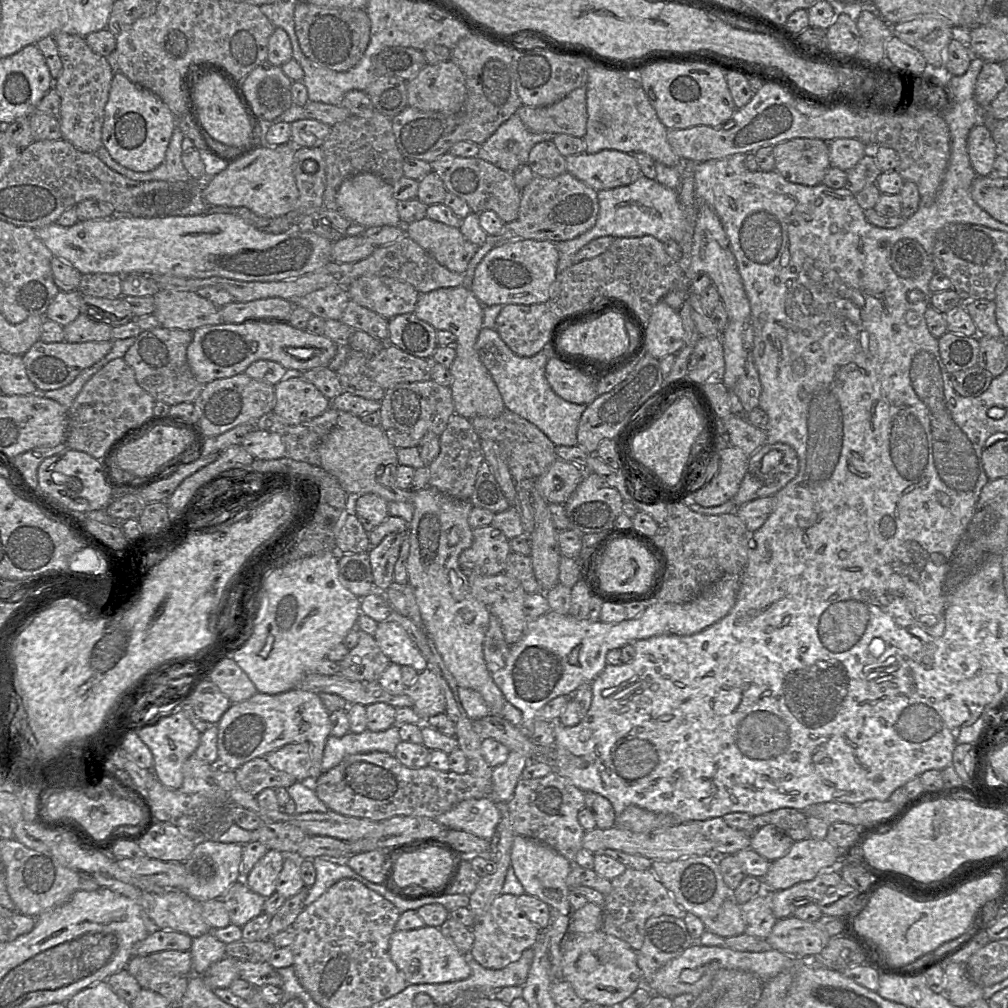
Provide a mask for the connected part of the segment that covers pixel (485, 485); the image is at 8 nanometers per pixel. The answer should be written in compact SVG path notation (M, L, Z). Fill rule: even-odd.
M485 460L480 465L470 502L473 507L484 508L493 513L500 513L510 508Z

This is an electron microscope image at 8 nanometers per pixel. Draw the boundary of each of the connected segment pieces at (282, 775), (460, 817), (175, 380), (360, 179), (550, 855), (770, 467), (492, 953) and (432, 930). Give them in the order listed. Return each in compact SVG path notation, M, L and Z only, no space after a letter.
M256 757L234 771L240 787L253 796L265 788L287 789L297 782L294 776L273 768L264 757Z
M492 797L468 799L435 820L448 829L462 830L491 840L500 821L501 813Z
M158 327L142 331L126 352L124 359L133 369L137 383L155 401L170 406L194 402L203 390L205 384L197 380L187 360L187 348L192 339L193 331Z
M361 173L347 178L337 192L339 211L351 222L370 228L375 226L402 225L393 197L393 186L371 173Z
M515 835L511 849L511 866L526 893L537 897L553 910L554 914L569 915L573 909L569 901L570 888L566 879L573 862L551 846L522 835Z
M765 443L749 456L748 470L734 497L736 507L761 497L774 496L799 471L796 451L784 443Z
M501 893L497 896L489 909L475 919L471 928L474 941L469 957L482 967L499 970L517 961L524 950L532 948L540 929L532 923L525 912L517 904L517 896Z
M424 926L411 930L394 930L389 940L392 961L408 984L439 984L467 979L471 974L468 955L461 953L440 928Z

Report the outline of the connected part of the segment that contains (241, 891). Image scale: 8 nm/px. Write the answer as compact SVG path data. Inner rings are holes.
M243 879L234 882L222 897L230 923L239 927L263 913L265 900L265 897L252 891Z

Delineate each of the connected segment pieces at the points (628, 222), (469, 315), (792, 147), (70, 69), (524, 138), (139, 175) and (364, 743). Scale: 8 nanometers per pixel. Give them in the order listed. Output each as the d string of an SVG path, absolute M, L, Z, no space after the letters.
M642 175L631 184L597 191L597 196L599 212L594 226L571 240L556 242L559 252L557 272L571 266L574 263L575 254L593 239L602 236L634 238L649 235L662 243L674 240L679 244L682 249L679 265L685 273L691 258L694 222L682 208L675 190L663 186L656 179L649 179Z
M462 285L420 293L413 314L437 331L449 331L456 336L456 356L449 368L452 375L450 389L455 413L469 420L476 417L495 418L501 415L505 410L502 397L475 349L477 337L483 328L483 305L470 288Z
M793 138L774 146L775 171L786 180L815 186L822 183L828 169L828 143L817 138Z
M58 32L53 39L62 62L60 75L54 80L54 88L60 97L61 138L79 151L95 154L103 145L104 110L114 74L106 58L94 53L84 37Z
M515 113L480 145L476 157L513 174L528 163L531 149L539 142L553 141L553 133L532 133Z
M176 127L168 145L164 161L156 169L149 172L135 172L120 165L110 156L108 151L104 153L104 159L101 161L110 169L135 181L187 182L191 179L191 176L182 163L183 138L183 133Z
M397 725L381 732L366 729L361 733L348 732L342 737L330 735L324 748L321 772L332 769L345 757L353 754L385 752L394 755L400 741Z

